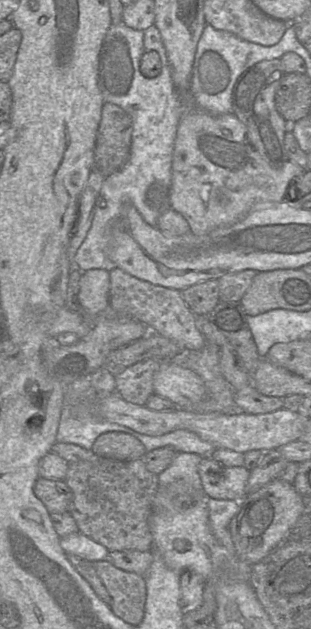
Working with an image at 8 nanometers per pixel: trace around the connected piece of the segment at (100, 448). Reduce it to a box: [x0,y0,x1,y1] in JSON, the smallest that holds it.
[92,432,147,461]

